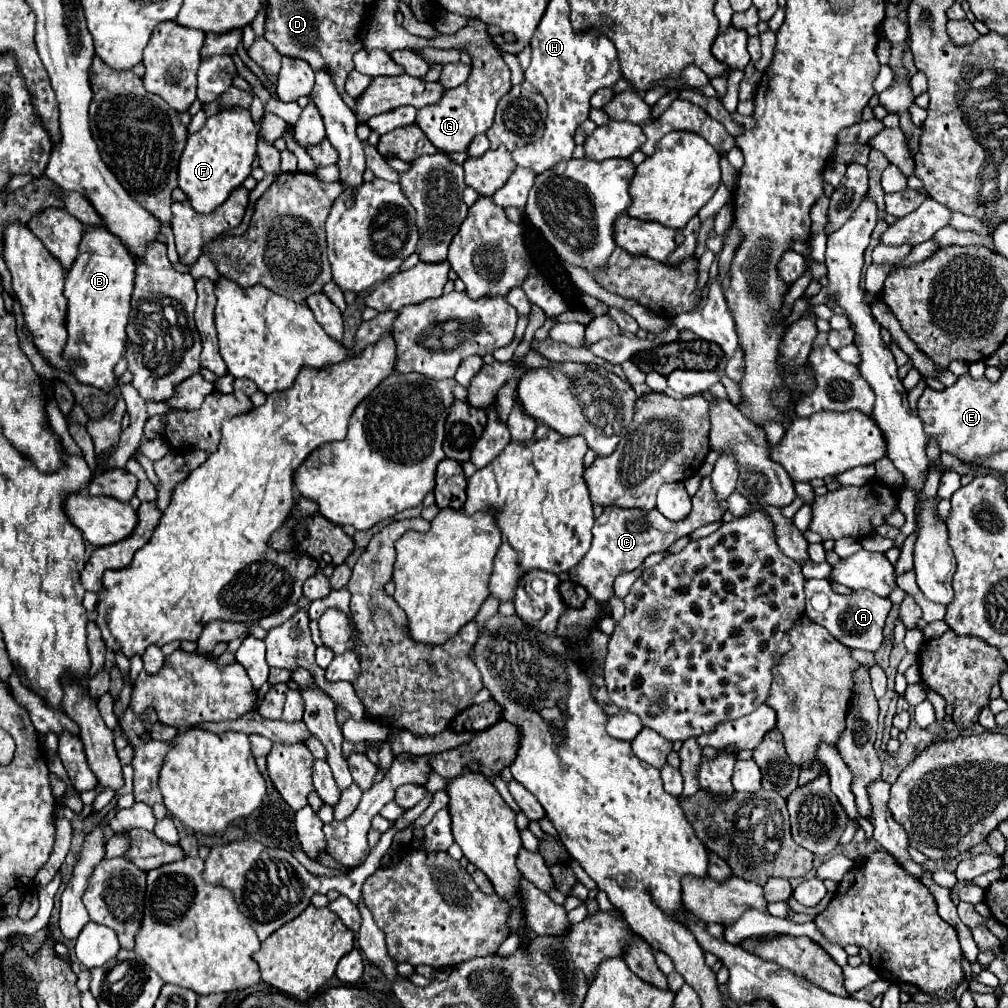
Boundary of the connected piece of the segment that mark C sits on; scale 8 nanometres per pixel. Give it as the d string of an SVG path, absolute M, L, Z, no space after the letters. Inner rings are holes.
M702 477L700 489L694 495L692 513L684 521L678 521L678 523L664 519L664 515L660 515L658 509L644 513L640 509L620 509L614 505L604 507L604 511L596 519L596 525L592 531L592 535L594 535L592 547L588 549L584 559L578 563L578 567L572 567L572 571L568 571L570 581L582 585L588 591L588 595L598 599L600 603L606 603L612 595L612 583L622 571L638 569L648 555L666 551L676 539L692 533L694 529L698 529L702 525L720 521L726 509L728 509L728 505L720 507L720 503L716 503L716 493L712 491L710 477Z

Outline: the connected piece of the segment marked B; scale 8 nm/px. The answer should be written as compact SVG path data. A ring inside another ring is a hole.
M94 227L92 231L82 235L78 257L76 257L72 269L66 273L64 297L68 299L68 319L66 319L68 345L64 349L64 355L72 357L72 359L74 357L78 359L78 355L80 355L84 365L74 367L74 377L80 383L92 385L106 393L114 391L114 383L116 383L114 367L126 351L126 323L128 323L128 313L130 313L132 289L134 289L134 271L136 271L136 259L120 243L120 239L116 235L112 235L106 227Z

